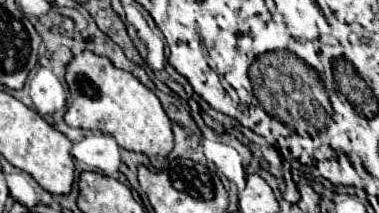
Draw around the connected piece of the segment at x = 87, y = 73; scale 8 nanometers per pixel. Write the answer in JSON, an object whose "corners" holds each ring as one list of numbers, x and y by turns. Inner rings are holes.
{"corners":[[84,51,70,61,66,83,72,95,72,105,68,107,64,121,70,127,108,133,122,149,144,153,154,169,162,169,164,159,172,151,174,137,170,119,150,89,146,89,132,73,116,69,106,57,90,51]]}

